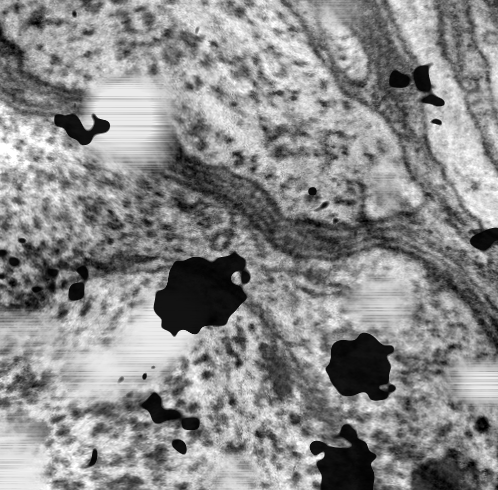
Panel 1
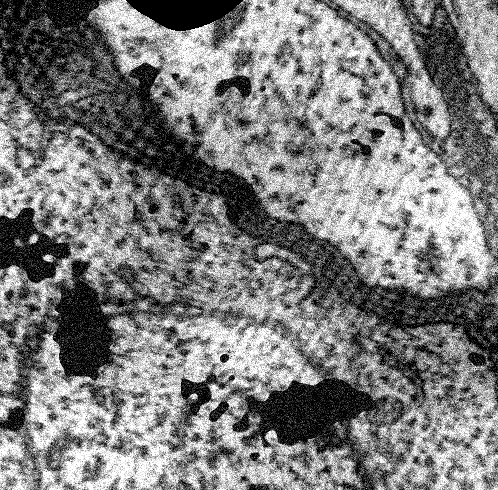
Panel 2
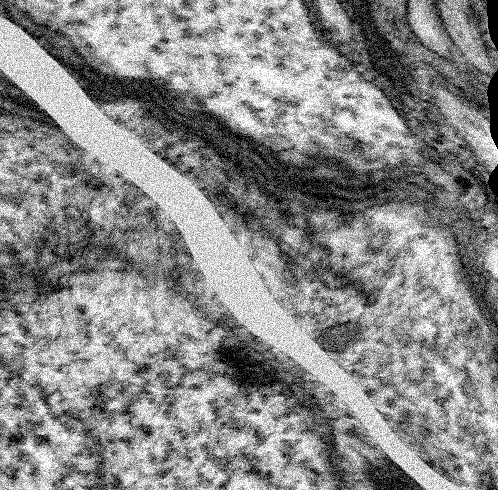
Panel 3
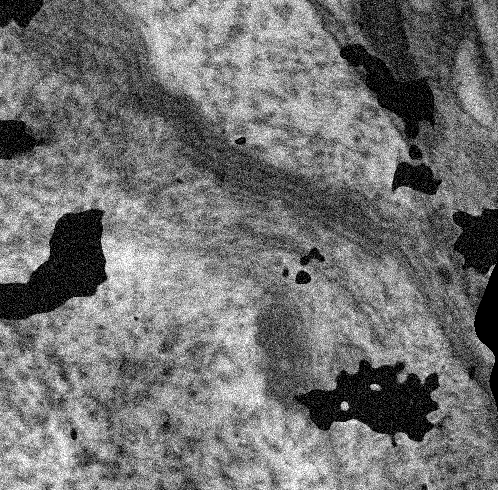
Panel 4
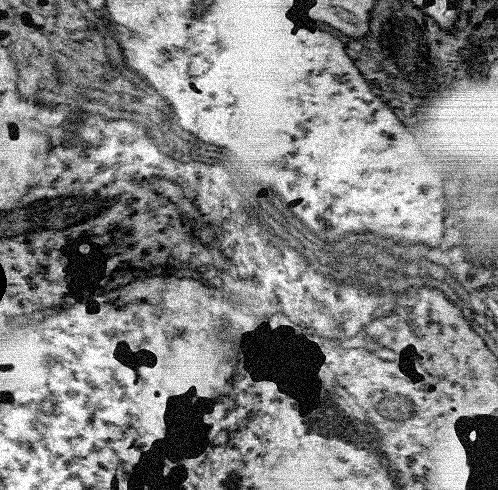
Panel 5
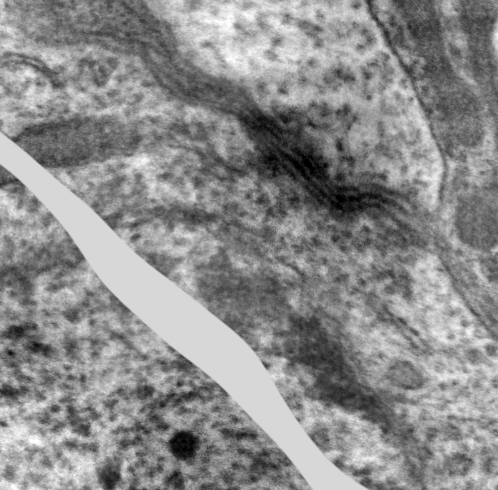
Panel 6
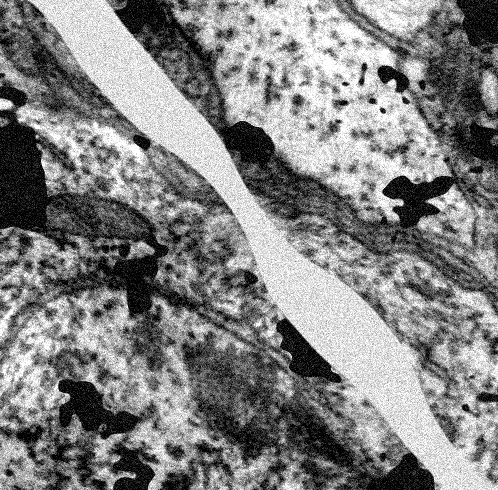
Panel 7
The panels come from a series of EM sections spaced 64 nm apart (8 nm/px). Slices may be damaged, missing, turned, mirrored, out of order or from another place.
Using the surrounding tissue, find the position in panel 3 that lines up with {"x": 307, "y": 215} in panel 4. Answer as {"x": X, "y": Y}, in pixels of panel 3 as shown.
{"x": 272, "y": 178}

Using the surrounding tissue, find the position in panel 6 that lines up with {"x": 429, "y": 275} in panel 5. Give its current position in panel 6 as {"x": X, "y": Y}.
{"x": 424, "y": 245}

